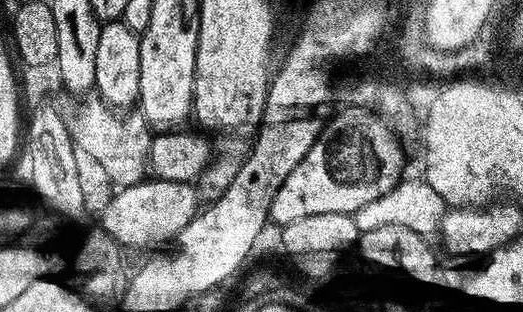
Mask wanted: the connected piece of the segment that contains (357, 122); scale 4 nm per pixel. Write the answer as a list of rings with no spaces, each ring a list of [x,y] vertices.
[[[348,108],[345,114],[338,115],[336,119],[332,118],[310,148],[310,152],[306,152],[298,168],[294,168],[294,172],[286,176],[282,188],[278,188],[278,196],[272,205],[271,221],[277,222],[277,227],[283,228],[294,220],[302,220],[302,216],[355,215],[356,210],[370,204],[370,200],[378,200],[395,190],[405,177],[404,146],[400,143],[399,136],[392,131],[392,126],[389,119],[361,108]]]

